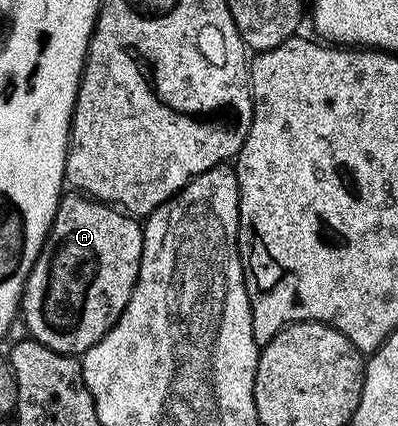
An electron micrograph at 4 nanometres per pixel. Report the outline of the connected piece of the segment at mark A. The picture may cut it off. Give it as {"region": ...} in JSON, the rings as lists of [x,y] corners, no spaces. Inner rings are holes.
{"region":[[[70,191],[62,195],[49,227],[45,244],[41,247],[35,266],[21,295],[20,319],[29,327],[28,335],[64,356],[80,357],[109,333],[111,326],[123,314],[139,278],[143,254],[143,224],[138,217],[111,204],[102,204],[91,196]]]}

